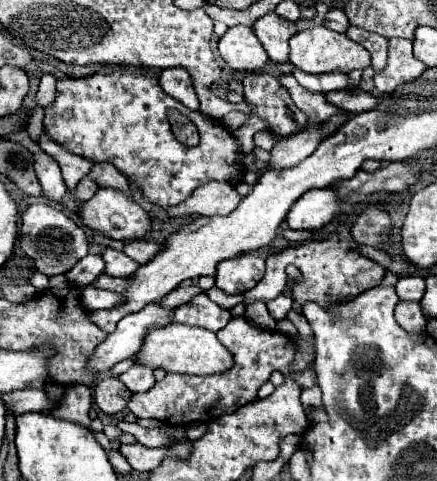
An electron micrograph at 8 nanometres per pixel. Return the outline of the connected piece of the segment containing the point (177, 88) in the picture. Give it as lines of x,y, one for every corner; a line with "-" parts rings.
169,67
161,71
161,87
167,95
179,99
189,109
199,109
199,99
193,89
193,79
183,67

